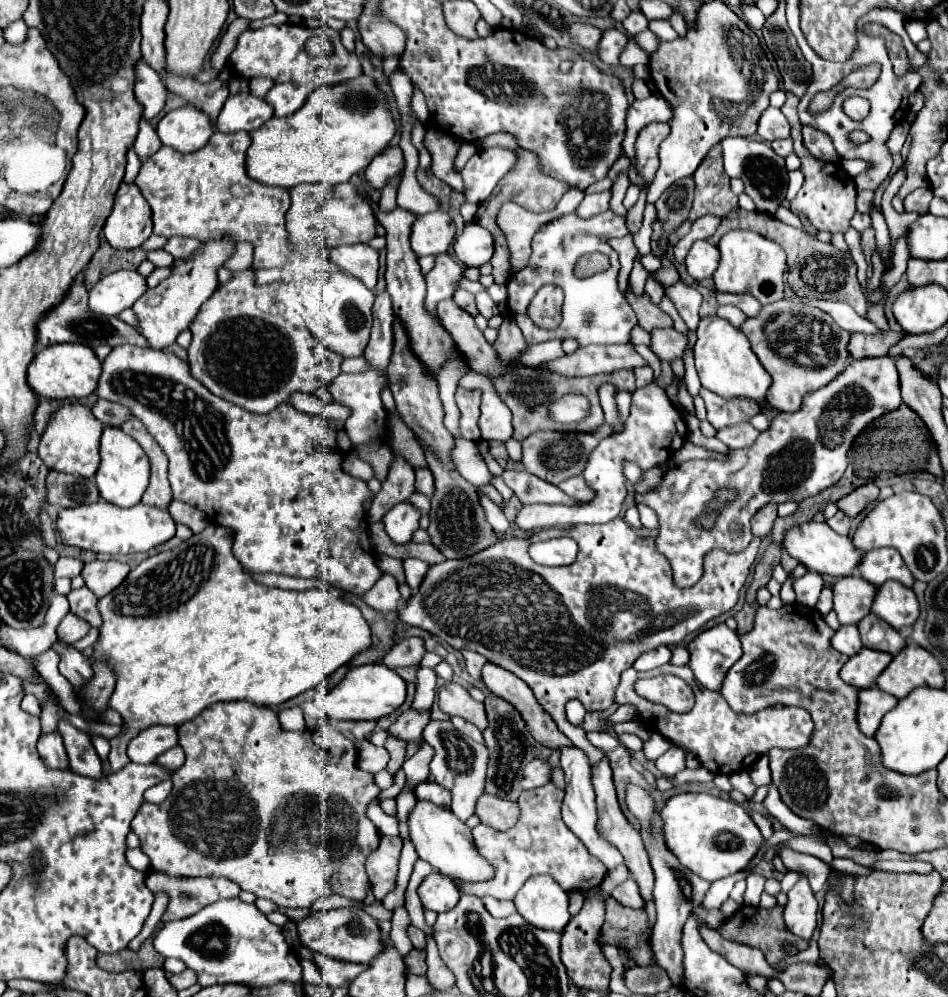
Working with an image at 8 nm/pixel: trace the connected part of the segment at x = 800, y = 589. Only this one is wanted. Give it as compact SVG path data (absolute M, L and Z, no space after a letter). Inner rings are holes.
M808 570L800 580L794 582L796 602L798 602L798 604L804 604L804 606L808 606L808 608L814 608L816 602L818 602L818 596L820 596L822 586L824 586L822 576Z

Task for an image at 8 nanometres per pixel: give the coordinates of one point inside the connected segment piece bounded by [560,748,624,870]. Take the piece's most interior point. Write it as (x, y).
(579, 811)

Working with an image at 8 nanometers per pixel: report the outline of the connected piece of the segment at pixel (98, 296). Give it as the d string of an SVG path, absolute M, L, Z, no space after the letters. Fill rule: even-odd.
M118 270L104 276L92 290L88 306L104 316L118 316L122 310L132 308L138 298L148 292L146 278L136 270Z

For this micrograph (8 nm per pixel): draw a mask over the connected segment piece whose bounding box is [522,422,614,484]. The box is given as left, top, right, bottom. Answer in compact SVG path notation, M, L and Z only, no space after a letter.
M604 422L600 428L596 428L592 432L554 432L554 430L534 432L526 440L522 440L524 470L550 484L560 484L562 480L580 476L588 464L590 452L600 444L600 440L604 440L612 434L614 434L614 426L610 426L608 422Z

